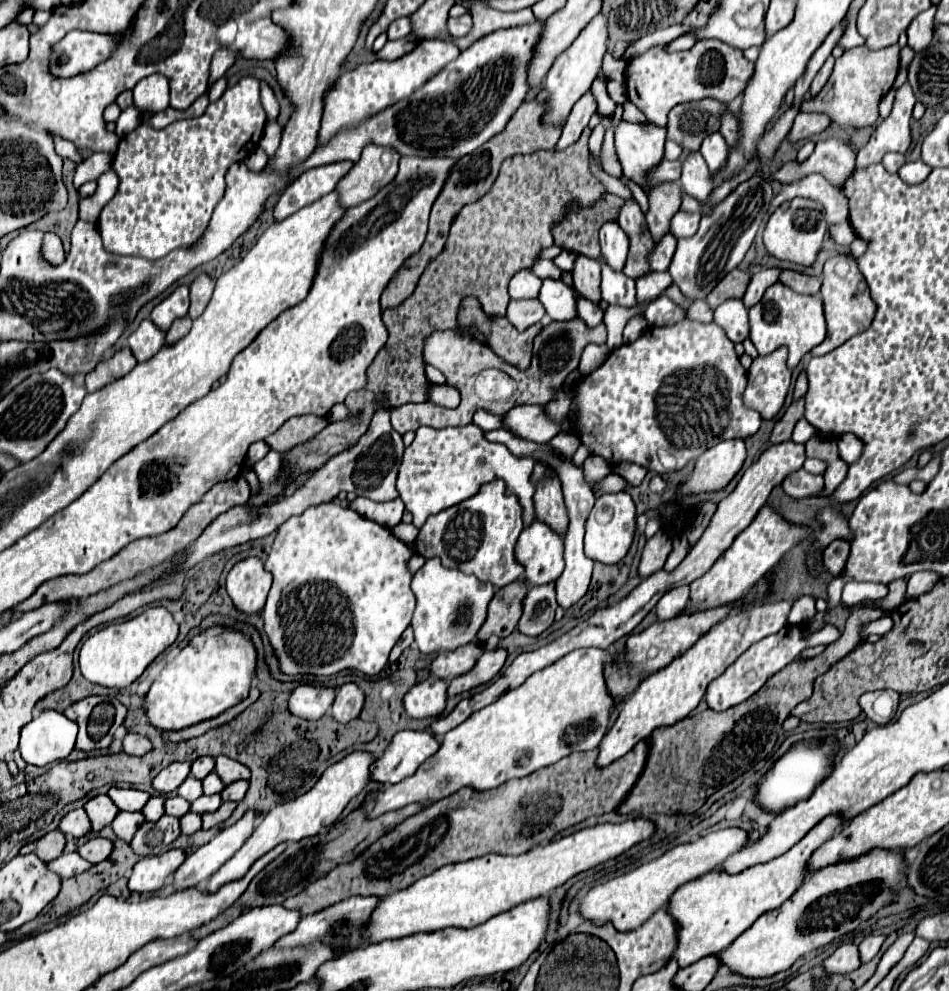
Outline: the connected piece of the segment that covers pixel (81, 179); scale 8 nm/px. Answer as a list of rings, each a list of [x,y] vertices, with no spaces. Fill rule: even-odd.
[[[101,151],[93,153],[89,159],[85,159],[83,163],[77,165],[77,171],[73,177],[75,187],[79,189],[83,183],[99,179],[109,167],[111,167],[111,155],[109,153],[101,153]]]

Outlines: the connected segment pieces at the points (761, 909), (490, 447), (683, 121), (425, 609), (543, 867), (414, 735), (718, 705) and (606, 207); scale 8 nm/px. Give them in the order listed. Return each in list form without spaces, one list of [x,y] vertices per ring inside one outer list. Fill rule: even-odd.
[[[827,815],[821,819],[799,843],[795,843],[787,853],[775,857],[767,863],[757,863],[753,867],[743,869],[741,873],[727,873],[721,869],[713,869],[685,885],[681,885],[673,899],[669,901],[669,913],[679,923],[679,945],[673,957],[679,961],[679,967],[693,965],[695,961],[721,953],[729,947],[745,929],[749,929],[759,915],[783,905],[789,895],[793,895],[809,875],[809,857],[833,837],[833,833],[841,831],[841,815]]]
[[[475,423],[445,429],[419,427],[415,431],[415,441],[409,447],[405,447],[397,475],[397,491],[405,503],[405,509],[413,513],[413,525],[421,527],[429,515],[435,515],[445,507],[451,507],[453,503],[461,503],[469,499],[469,495],[475,495],[481,483],[503,479],[509,491],[513,491],[521,499],[521,505],[525,507],[527,515],[525,525],[529,525],[535,515],[535,485],[529,481],[533,465],[533,457],[519,459],[503,443],[487,441],[485,433]]]
[[[715,99],[679,103],[669,111],[667,139],[679,143],[683,151],[697,151],[709,131],[719,131],[719,113],[723,109],[725,105]]]
[[[435,557],[427,559],[425,565],[413,575],[411,591],[417,597],[417,607],[415,607],[415,613],[413,613],[411,627],[415,631],[415,645],[425,655],[435,653],[435,651],[443,651],[443,649],[453,651],[453,649],[467,645],[469,641],[477,639],[477,633],[487,619],[487,605],[489,605],[489,601],[495,593],[491,583],[479,581],[475,575],[465,575],[463,571],[457,571],[457,569],[447,569],[447,567],[441,565],[441,559],[435,559]]]
[[[637,817],[623,823],[601,823],[595,827],[585,827],[557,841],[537,845],[521,855],[489,853],[463,863],[445,865],[409,885],[407,889],[381,899],[373,911],[373,923],[369,923],[369,943],[399,939],[417,931],[437,931],[441,927],[469,929],[473,925],[481,925],[525,901],[549,895],[577,873],[615,859],[653,835],[655,823],[651,819]]]
[[[399,731],[387,751],[375,761],[371,779],[379,783],[399,783],[413,775],[417,767],[437,753],[441,741],[429,731]]]
[[[825,623],[821,629],[811,631],[811,633],[807,633],[805,625],[787,625],[779,633],[773,633],[769,637],[753,643],[733,665],[727,667],[727,671],[721,677],[717,677],[715,681],[709,683],[707,695],[705,695],[709,707],[713,711],[725,711],[733,705],[743,703],[753,693],[757,693],[771,675],[775,675],[785,665],[789,665],[793,659],[797,659],[797,655],[801,655],[801,651],[805,651],[809,647],[817,647],[817,645],[831,645],[833,641],[837,641],[837,637],[839,637],[839,629],[831,623]]]
[[[611,193],[601,195],[601,199],[593,203],[593,207],[579,207],[573,203],[573,207],[569,207],[569,211],[565,213],[565,219],[553,225],[555,243],[573,253],[597,259],[599,227],[601,223],[605,223],[605,219],[617,219],[617,203],[621,203],[621,197]]]

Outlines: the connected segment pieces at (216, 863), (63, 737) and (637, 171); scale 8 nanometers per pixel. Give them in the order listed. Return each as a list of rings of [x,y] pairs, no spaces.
[[[249,809],[235,825],[219,831],[207,845],[199,847],[195,853],[191,853],[185,863],[175,871],[173,885],[175,889],[185,887],[201,887],[209,881],[209,877],[229,859],[233,857],[241,845],[251,837],[255,829],[259,813]]]
[[[43,709],[21,729],[21,757],[37,767],[65,759],[77,737],[77,723],[55,709]]]
[[[619,121],[615,125],[615,149],[623,165],[623,173],[647,189],[645,173],[663,157],[665,127],[653,123]]]

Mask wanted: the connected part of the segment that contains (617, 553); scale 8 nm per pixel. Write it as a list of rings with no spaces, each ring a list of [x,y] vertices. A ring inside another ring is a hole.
[[[627,491],[605,493],[605,495],[597,497],[595,507],[587,519],[585,553],[595,561],[613,565],[627,555],[631,541],[633,541],[633,533],[635,533],[635,503],[633,503],[631,495]]]

